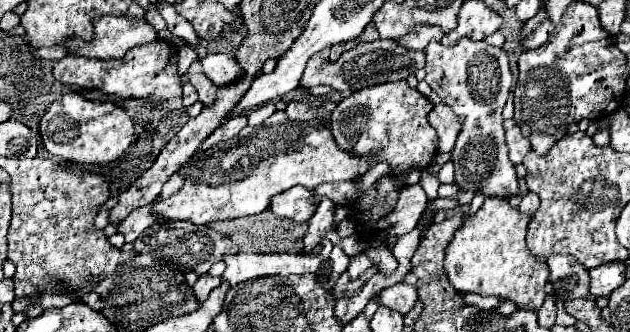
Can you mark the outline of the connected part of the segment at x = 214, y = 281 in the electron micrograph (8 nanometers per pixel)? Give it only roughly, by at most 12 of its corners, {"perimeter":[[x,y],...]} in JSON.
{"perimeter":[[201,275],[193,285],[195,299],[203,303],[221,277]]}

